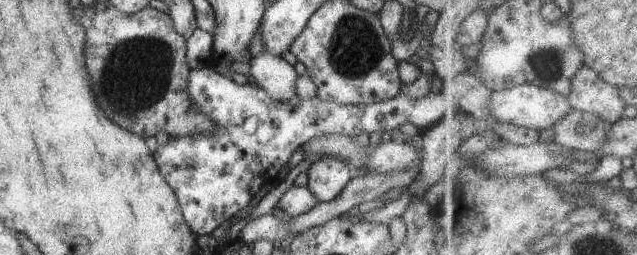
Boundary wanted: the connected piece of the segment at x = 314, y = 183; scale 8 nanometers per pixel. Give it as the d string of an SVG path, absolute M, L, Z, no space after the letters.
M323 157L311 164L308 171L306 186L318 202L335 199L349 183L353 170L345 161Z

